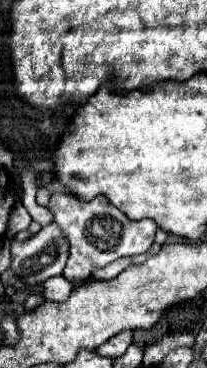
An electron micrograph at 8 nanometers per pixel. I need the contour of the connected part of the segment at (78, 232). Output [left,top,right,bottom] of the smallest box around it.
[47,192,157,280]

